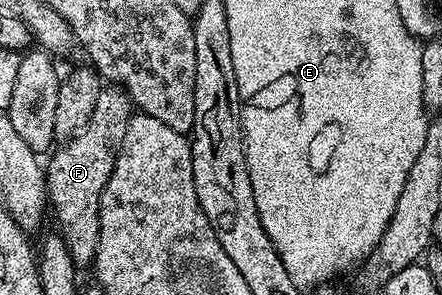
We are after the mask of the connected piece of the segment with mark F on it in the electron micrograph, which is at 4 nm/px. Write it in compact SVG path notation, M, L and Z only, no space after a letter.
M115 84L105 85L94 104L94 112L90 112L90 120L86 120L83 128L59 147L60 151L57 149L47 159L50 210L56 213L56 222L60 225L58 233L77 268L91 267L95 263L100 235L100 197L133 113L128 93Z

